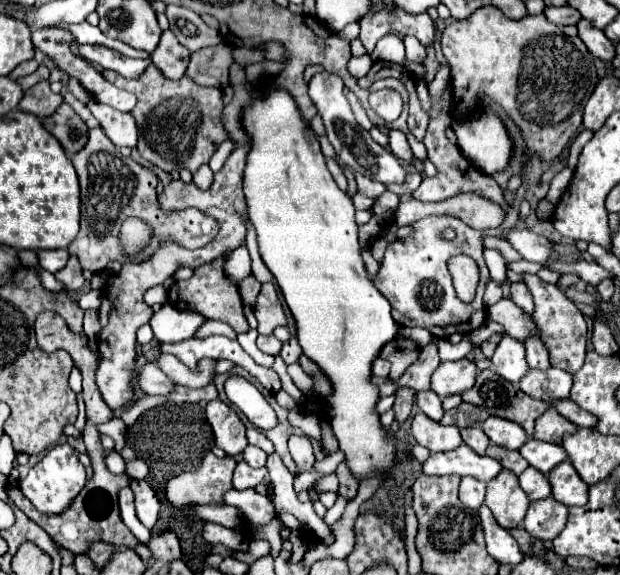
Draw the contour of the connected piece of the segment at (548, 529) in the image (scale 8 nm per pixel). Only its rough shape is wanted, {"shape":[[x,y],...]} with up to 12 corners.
{"shape":[[552,496],[530,502],[524,528],[554,540],[568,508]]}

